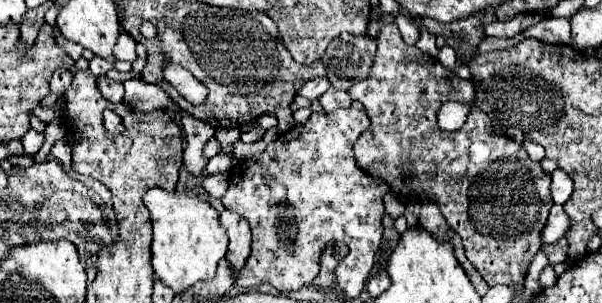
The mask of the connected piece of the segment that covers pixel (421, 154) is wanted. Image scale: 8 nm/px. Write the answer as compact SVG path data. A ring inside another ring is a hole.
M384 23L384 25L380 27L380 33L378 33L378 37L376 37L376 43L378 43L378 51L376 51L376 59L374 59L374 65L372 65L372 75L370 75L368 79L356 83L352 89L348 89L350 97L356 99L356 101L360 101L360 103L364 105L368 117L370 117L370 127L364 131L364 135L358 137L358 141L356 141L356 145L354 145L354 155L356 155L358 165L360 165L366 173L370 173L370 175L374 175L374 177L378 177L378 179L384 179L384 181L390 185L390 189L398 195L398 199L402 199L402 201L408 199L408 197L402 197L402 195L410 195L410 193L412 193L414 197L430 197L430 199L434 199L434 201L440 205L440 211L442 211L442 215L444 215L448 227L450 227L454 233L460 235L462 245L464 245L464 253L466 253L468 261L476 267L476 271L484 277L484 281L486 281L490 287L492 287L492 285L522 283L522 281L524 281L524 275L526 275L526 271L528 271L530 261L534 259L534 255L538 253L538 249L540 249L540 245L542 245L542 241L540 241L542 229L544 229L544 223L546 223L546 219L548 219L550 207L554 205L554 203L552 203L552 197L550 197L550 175L542 171L540 163L534 163L534 161L528 157L528 153L522 149L520 143L516 143L516 141L512 141L512 139L508 139L508 137L496 135L496 133L492 131L492 125L490 125L488 115L482 113L482 111L476 109L476 107L470 109L470 115L468 115L466 123L464 123L458 131L452 131L452 133L450 133L450 131L442 131L442 129L438 127L438 123L436 123L436 113L438 113L438 109L440 109L446 101L470 103L470 101L474 99L474 85L472 85L472 81L460 79L454 71L442 67L442 65L438 63L438 59L434 59L434 57L422 53L422 51L420 51L418 47L414 47L414 45L406 45L404 39L402 39L402 35L400 35L400 31L398 31L398 27L396 27L396 23ZM410 145L416 147L416 157L414 157L412 163L410 163Z

